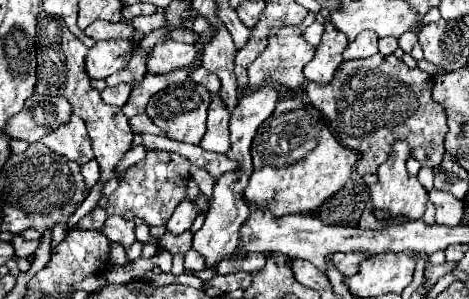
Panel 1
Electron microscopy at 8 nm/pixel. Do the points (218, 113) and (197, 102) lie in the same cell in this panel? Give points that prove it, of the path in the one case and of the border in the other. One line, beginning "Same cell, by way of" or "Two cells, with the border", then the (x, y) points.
Two cells, with the border (199, 145), (199, 143), (203, 140), (203, 137), (206, 133), (206, 120), (208, 117), (208, 108), (211, 102), (212, 94)

